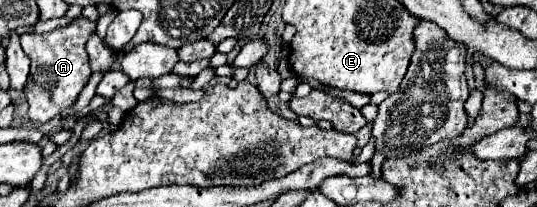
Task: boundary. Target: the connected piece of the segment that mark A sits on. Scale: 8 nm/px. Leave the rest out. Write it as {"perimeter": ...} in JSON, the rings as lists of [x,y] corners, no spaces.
{"perimeter":[[[75,18],[69,26],[57,28],[47,34],[23,34],[21,48],[31,58],[31,74],[25,86],[25,96],[29,102],[29,118],[33,124],[45,124],[61,110],[69,108],[83,86],[89,82],[91,68],[85,52],[87,40],[95,34],[97,24],[89,18]]]}

